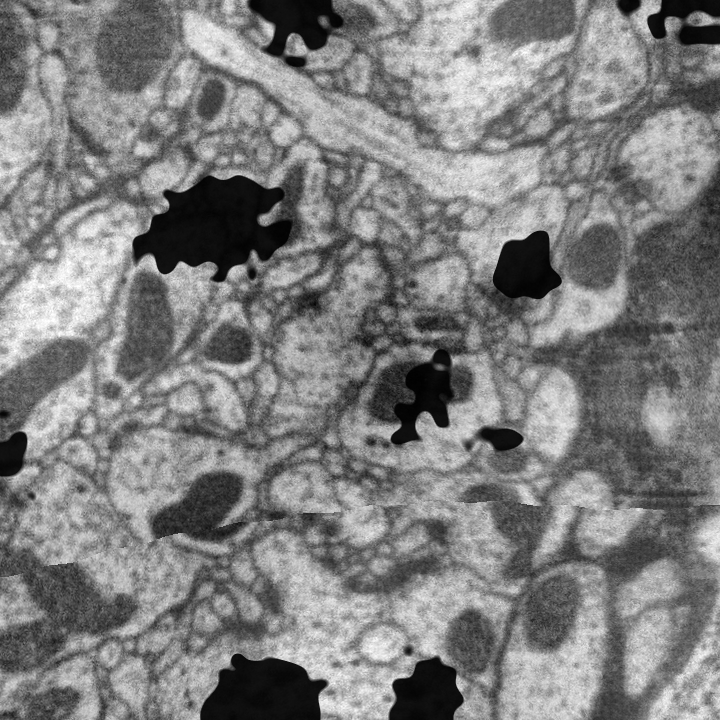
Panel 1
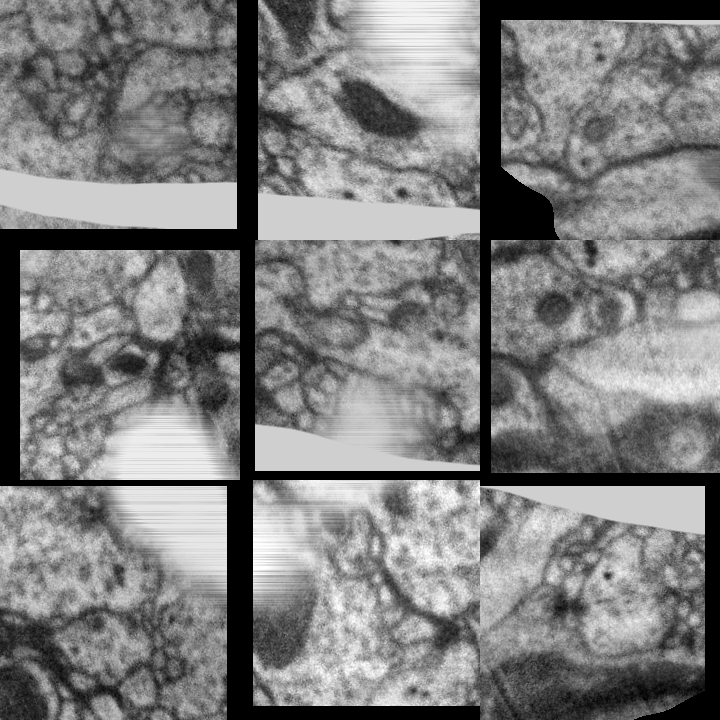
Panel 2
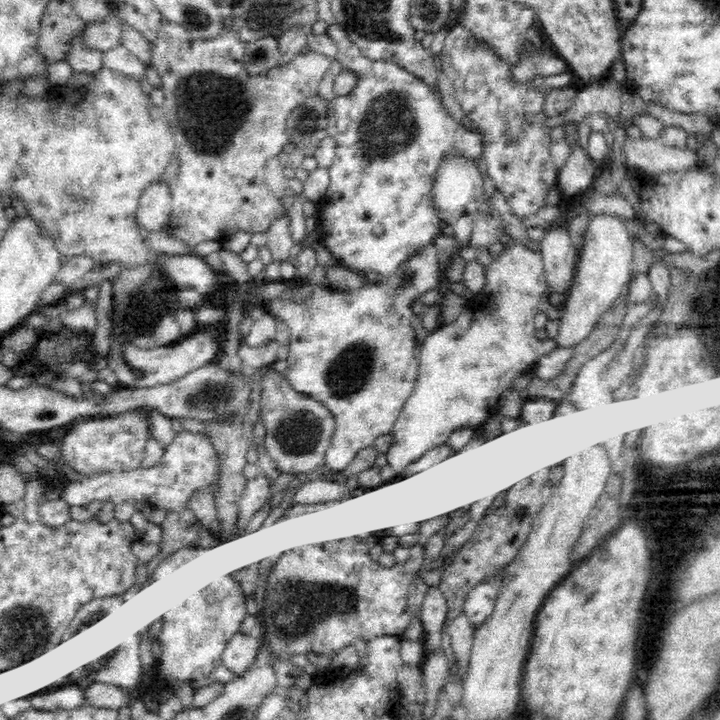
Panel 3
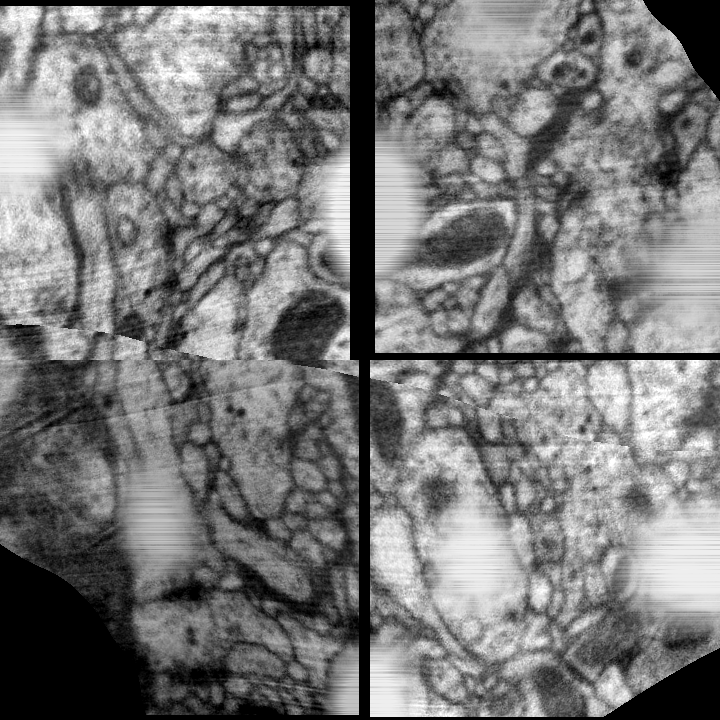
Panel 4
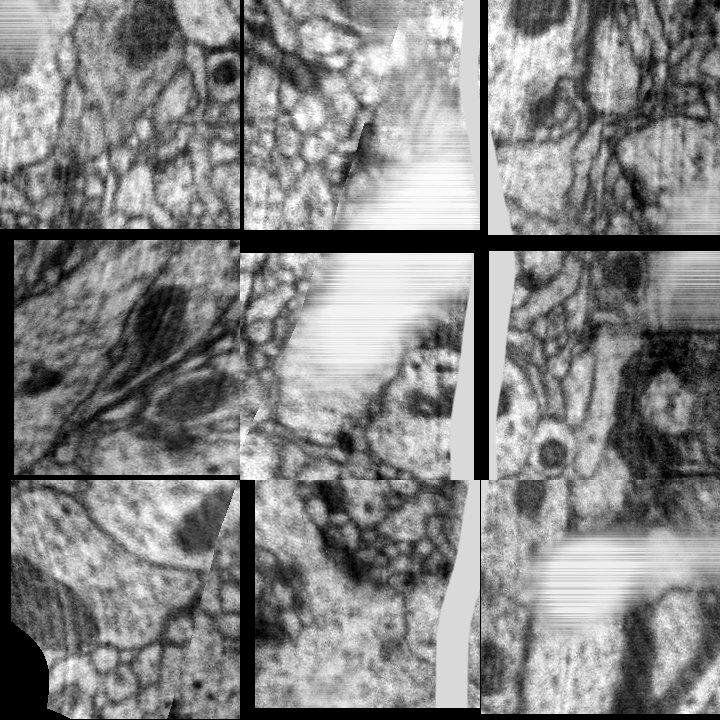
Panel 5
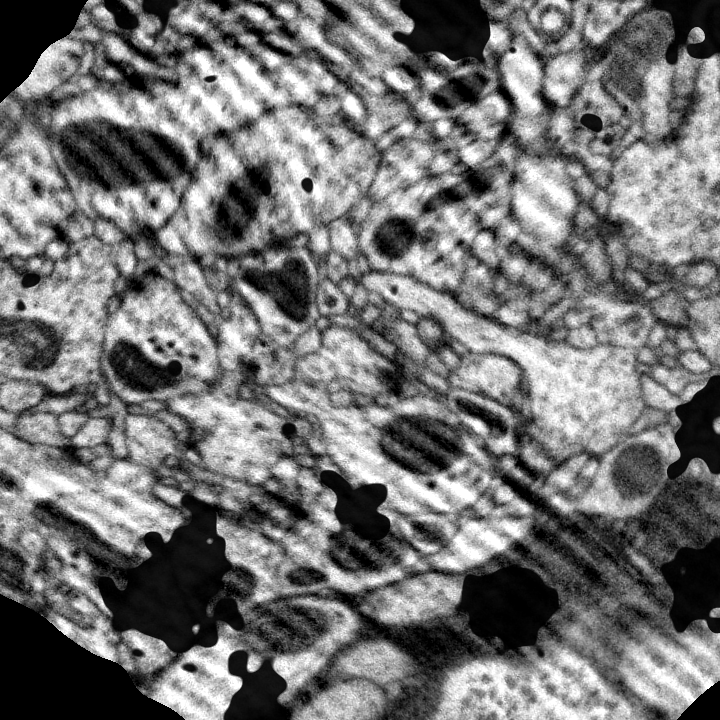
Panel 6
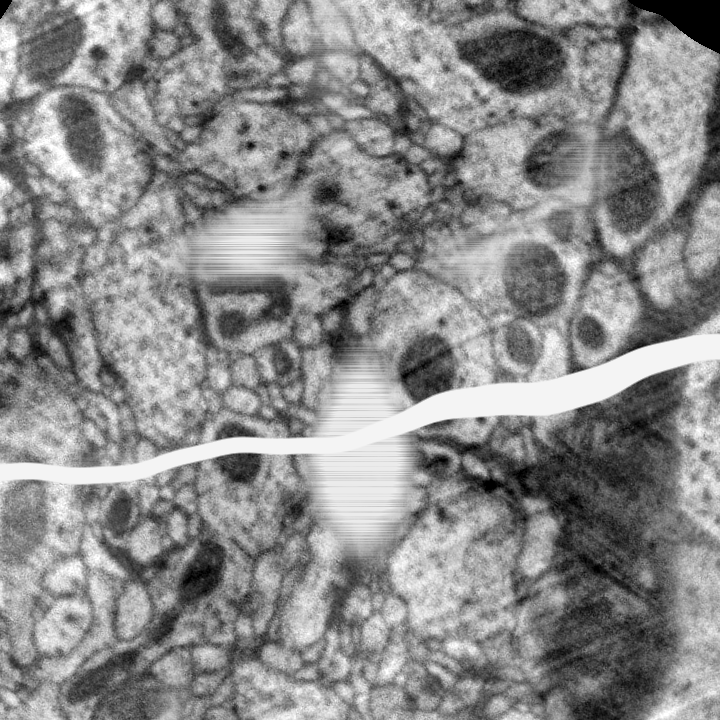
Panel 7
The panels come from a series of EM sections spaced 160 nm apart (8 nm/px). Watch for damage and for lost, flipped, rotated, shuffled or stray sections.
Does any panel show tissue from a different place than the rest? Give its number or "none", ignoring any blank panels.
none

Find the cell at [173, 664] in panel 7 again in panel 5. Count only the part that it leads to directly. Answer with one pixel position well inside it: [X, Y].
[320, 37]

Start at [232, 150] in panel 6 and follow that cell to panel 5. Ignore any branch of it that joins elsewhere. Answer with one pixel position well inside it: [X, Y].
[181, 307]

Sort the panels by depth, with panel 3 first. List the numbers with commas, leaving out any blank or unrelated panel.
3, 4, 2, 5, 1, 6, 7

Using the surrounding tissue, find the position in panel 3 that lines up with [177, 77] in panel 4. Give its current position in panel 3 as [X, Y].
[369, 691]

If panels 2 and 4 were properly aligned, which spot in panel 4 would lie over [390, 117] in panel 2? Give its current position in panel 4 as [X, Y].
[305, 344]

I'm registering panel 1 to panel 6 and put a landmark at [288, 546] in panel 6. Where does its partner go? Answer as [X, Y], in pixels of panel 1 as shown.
[466, 555]

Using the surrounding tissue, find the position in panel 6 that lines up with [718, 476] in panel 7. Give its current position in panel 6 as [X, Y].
[548, 679]

